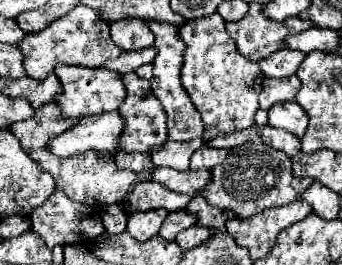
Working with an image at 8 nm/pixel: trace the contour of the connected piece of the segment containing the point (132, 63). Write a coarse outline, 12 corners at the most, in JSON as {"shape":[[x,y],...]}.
{"shape":[[157,50],[123,52],[107,60],[105,68],[119,74],[135,72],[155,58]]}

